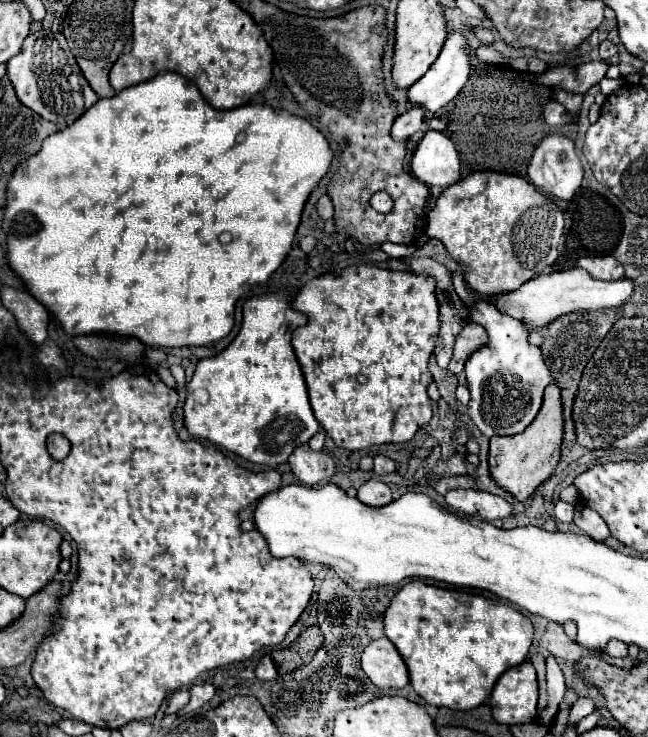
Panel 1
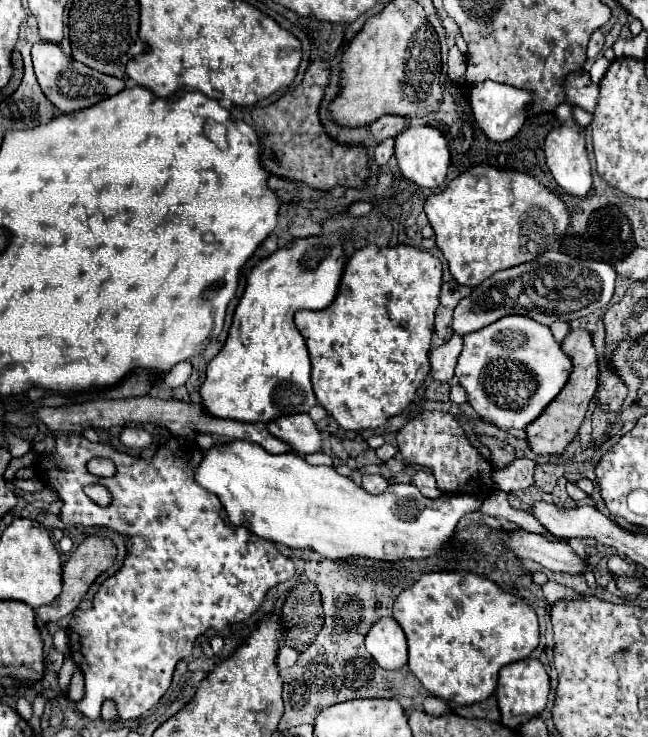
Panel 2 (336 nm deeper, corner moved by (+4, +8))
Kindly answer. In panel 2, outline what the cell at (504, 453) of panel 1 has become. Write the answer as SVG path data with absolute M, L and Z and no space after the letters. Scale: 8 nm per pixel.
M583 329L571 331L563 339L561 349L565 349L565 355L569 355L569 359L573 363L573 371L571 371L565 387L561 389L561 395L557 399L553 399L553 403L541 413L541 419L535 419L533 423L529 423L529 427L525 427L527 443L535 455L561 455L565 451L565 447L577 435L577 431L583 423L587 405L597 389L597 353L595 353L591 335Z

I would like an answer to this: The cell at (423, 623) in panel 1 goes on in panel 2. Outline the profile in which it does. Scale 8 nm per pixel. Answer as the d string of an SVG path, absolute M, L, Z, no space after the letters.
M443 571L425 573L413 587L401 591L393 605L393 619L379 619L365 637L369 655L383 669L401 669L407 665L409 645L409 669L423 683L423 687L449 703L479 703L485 701L497 687L497 673L501 667L525 659L539 643L537 613L525 599L499 589L487 577L469 571Z

